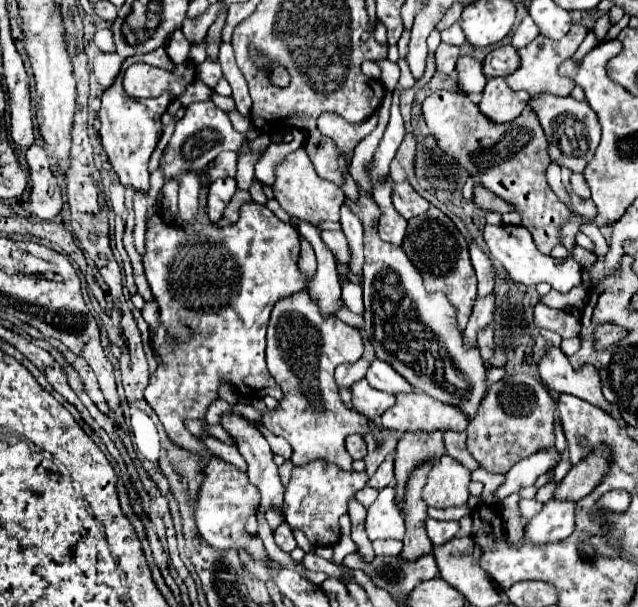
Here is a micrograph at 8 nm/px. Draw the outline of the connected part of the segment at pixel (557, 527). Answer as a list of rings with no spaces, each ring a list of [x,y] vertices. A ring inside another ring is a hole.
[[[550,499],[544,509],[530,519],[526,533],[534,543],[554,543],[562,541],[574,531],[574,509],[576,501]]]

